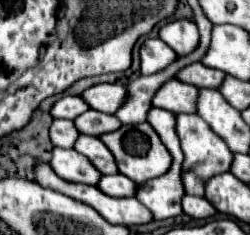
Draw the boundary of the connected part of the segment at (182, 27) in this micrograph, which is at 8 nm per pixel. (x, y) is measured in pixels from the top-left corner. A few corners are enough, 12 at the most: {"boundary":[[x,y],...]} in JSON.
{"boundary":[[188,20],[168,22],[160,38],[178,54],[198,48],[198,28]]}

